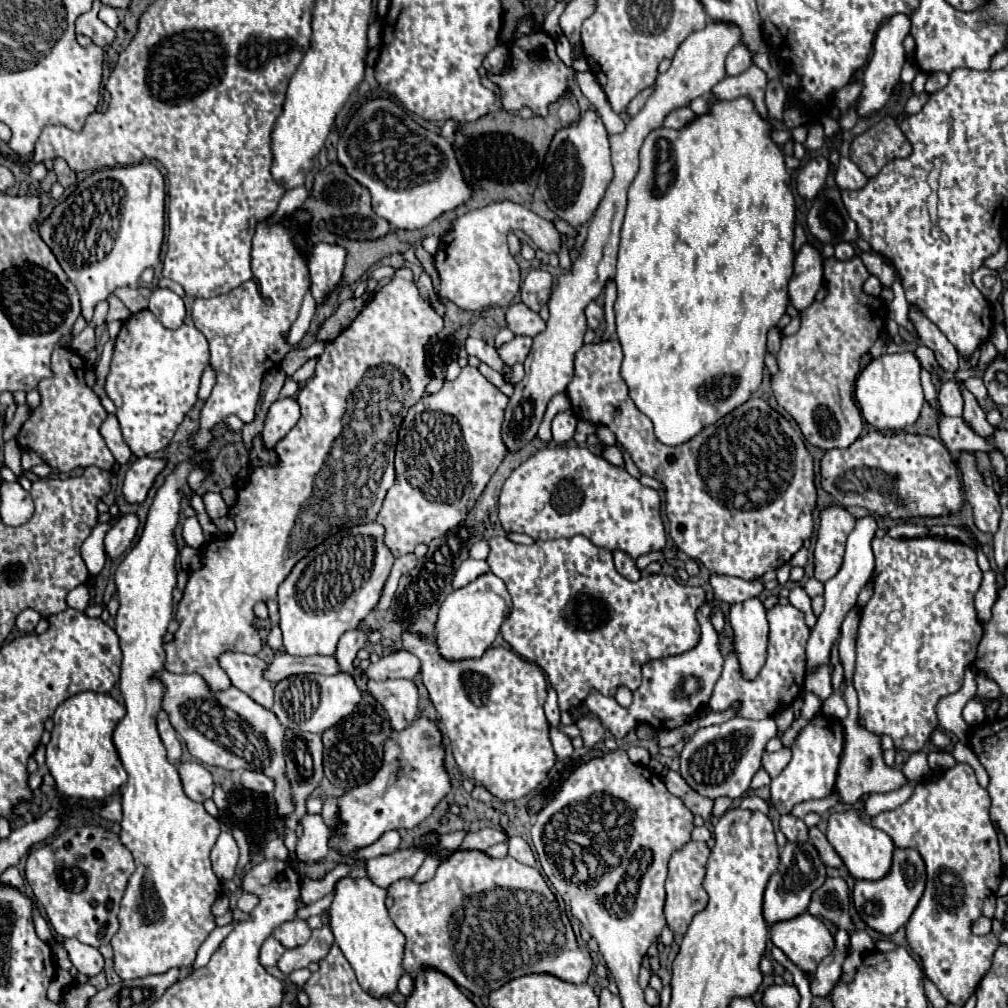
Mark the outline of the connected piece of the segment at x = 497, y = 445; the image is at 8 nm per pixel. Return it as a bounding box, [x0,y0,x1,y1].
[375,366,509,558]

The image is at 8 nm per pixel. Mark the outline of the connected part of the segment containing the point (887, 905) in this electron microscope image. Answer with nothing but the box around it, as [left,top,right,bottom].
[853,848,925,934]

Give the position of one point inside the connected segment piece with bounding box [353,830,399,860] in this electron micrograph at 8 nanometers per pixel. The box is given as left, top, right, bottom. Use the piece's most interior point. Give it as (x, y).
(389, 842)

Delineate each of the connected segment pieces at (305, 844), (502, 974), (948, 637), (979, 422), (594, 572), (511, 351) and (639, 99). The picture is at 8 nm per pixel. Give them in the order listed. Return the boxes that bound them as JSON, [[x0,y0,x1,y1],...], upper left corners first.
[[295,814,329,862],[387,850,593,996],[853,536,983,752],[957,380,995,438],[487,536,705,712],[497,336,531,366],[627,88,653,116]]

